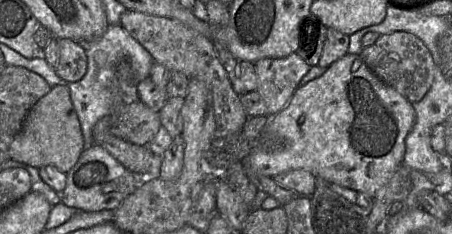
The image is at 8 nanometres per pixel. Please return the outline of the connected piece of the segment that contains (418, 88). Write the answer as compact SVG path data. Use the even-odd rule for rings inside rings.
M397 31L381 35L374 44L363 48L360 56L379 79L411 103L422 100L434 81L432 55L425 44L411 33Z

